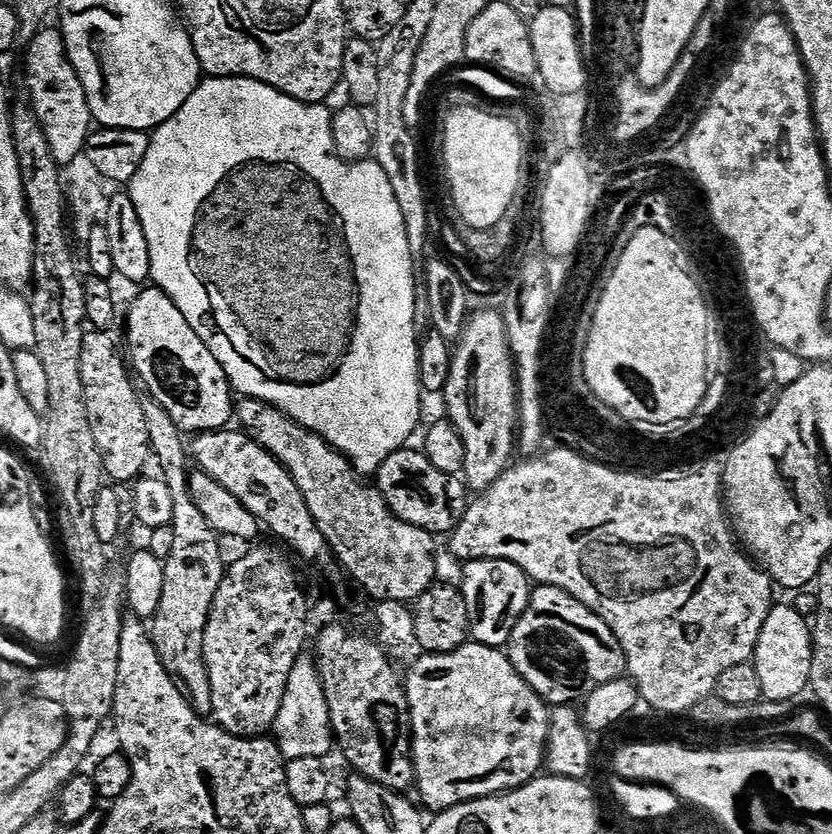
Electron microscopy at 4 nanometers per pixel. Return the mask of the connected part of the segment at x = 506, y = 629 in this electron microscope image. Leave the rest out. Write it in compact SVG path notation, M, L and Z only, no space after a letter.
M471 560L463 563L461 568L462 578L460 586L458 585L458 604L463 612L465 627L471 641L492 647L503 647L503 643L507 639L510 640L512 636L513 624L516 622L512 618L514 610L518 610L520 606L524 607L524 603L529 602L532 586L528 577L522 569L504 560Z

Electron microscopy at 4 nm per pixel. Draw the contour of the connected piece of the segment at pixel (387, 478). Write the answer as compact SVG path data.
M403 448L391 452L380 465L377 465L375 489L388 512L396 519L408 525L424 528L431 533L451 533L456 524L456 514L448 492L451 482L449 475L435 468L423 451L410 449Z

